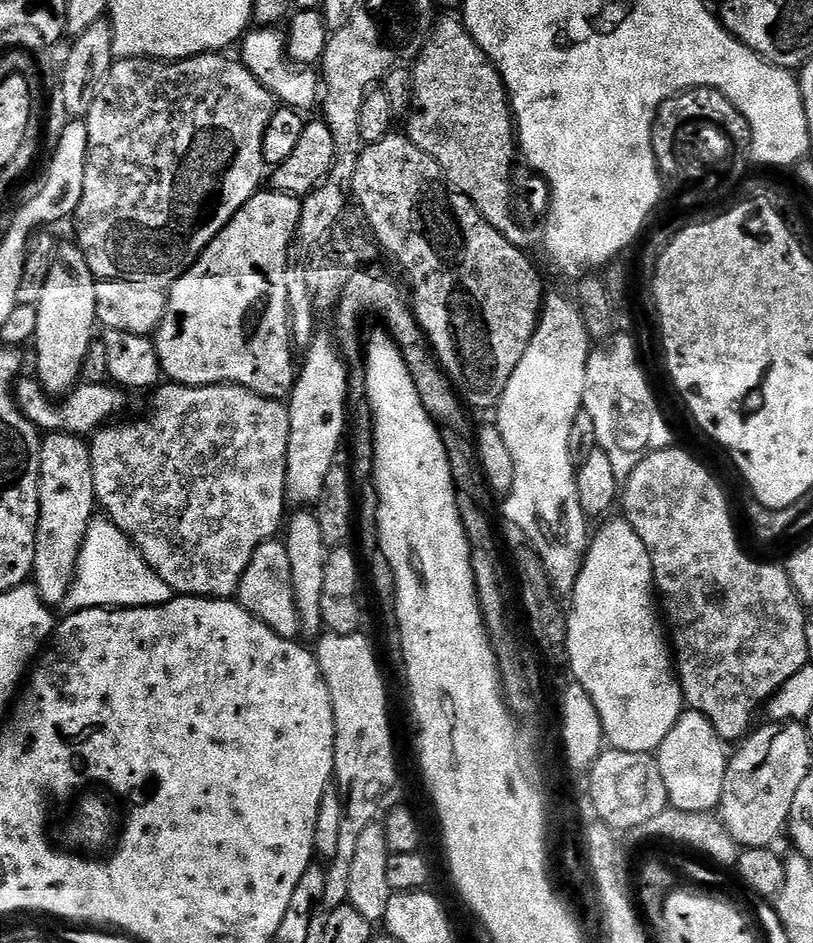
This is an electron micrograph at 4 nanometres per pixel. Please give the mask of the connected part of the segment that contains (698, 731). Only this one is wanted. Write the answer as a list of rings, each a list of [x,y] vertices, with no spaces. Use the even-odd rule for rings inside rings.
[[[691,710],[681,712],[678,722],[674,722],[670,734],[666,734],[655,753],[671,807],[691,812],[719,809],[730,755],[729,749],[724,748],[727,748],[725,741],[720,739],[708,719]]]

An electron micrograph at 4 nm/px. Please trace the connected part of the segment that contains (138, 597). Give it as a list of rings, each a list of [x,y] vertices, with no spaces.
[[[107,518],[93,519],[80,551],[76,578],[63,603],[69,613],[81,608],[153,608],[173,598],[172,587],[145,562],[117,524]]]

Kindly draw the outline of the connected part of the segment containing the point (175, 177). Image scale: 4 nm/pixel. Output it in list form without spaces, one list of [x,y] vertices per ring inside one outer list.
[[[204,52],[201,56],[191,56],[185,60],[122,60],[113,63],[108,81],[102,86],[94,106],[86,113],[88,126],[88,161],[86,162],[86,178],[82,182],[82,202],[78,202],[76,215],[76,236],[79,247],[83,248],[90,270],[100,280],[129,280],[153,284],[155,288],[167,289],[218,238],[218,234],[246,206],[251,196],[261,191],[266,180],[263,142],[266,128],[278,107],[278,101],[269,88],[264,88],[258,78],[239,59],[231,60],[224,52]]]

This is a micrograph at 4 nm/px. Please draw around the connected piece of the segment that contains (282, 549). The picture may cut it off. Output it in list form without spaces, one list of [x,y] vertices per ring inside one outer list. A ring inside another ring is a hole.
[[[283,539],[265,540],[258,546],[254,558],[250,560],[250,566],[246,568],[246,574],[242,574],[238,603],[284,639],[297,639],[301,635],[302,621],[294,596],[290,554]]]

